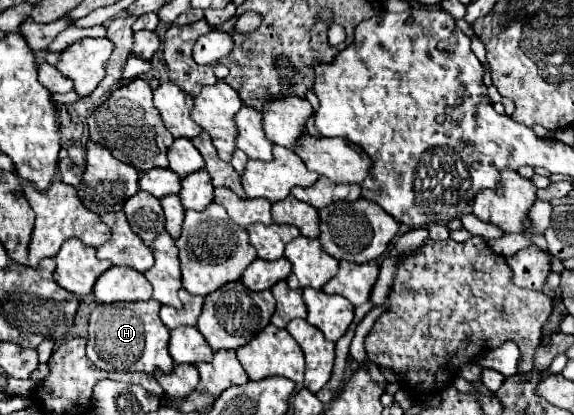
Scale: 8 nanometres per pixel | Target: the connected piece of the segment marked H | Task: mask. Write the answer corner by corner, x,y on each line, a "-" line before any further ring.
157,300
147,302
115,302
115,304
97,304
89,316
89,336
87,336
87,358
101,370
127,370
127,372
155,372
157,368
165,374
173,370
173,358
169,356
169,330
163,328
159,320
161,304

